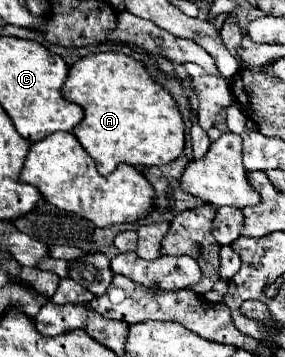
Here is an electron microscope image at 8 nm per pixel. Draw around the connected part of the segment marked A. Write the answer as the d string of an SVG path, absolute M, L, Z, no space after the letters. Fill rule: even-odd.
M98 52L80 58L68 70L62 96L84 108L84 118L72 134L92 156L102 176L108 176L122 162L134 168L164 166L184 150L182 114L172 96L132 56Z

